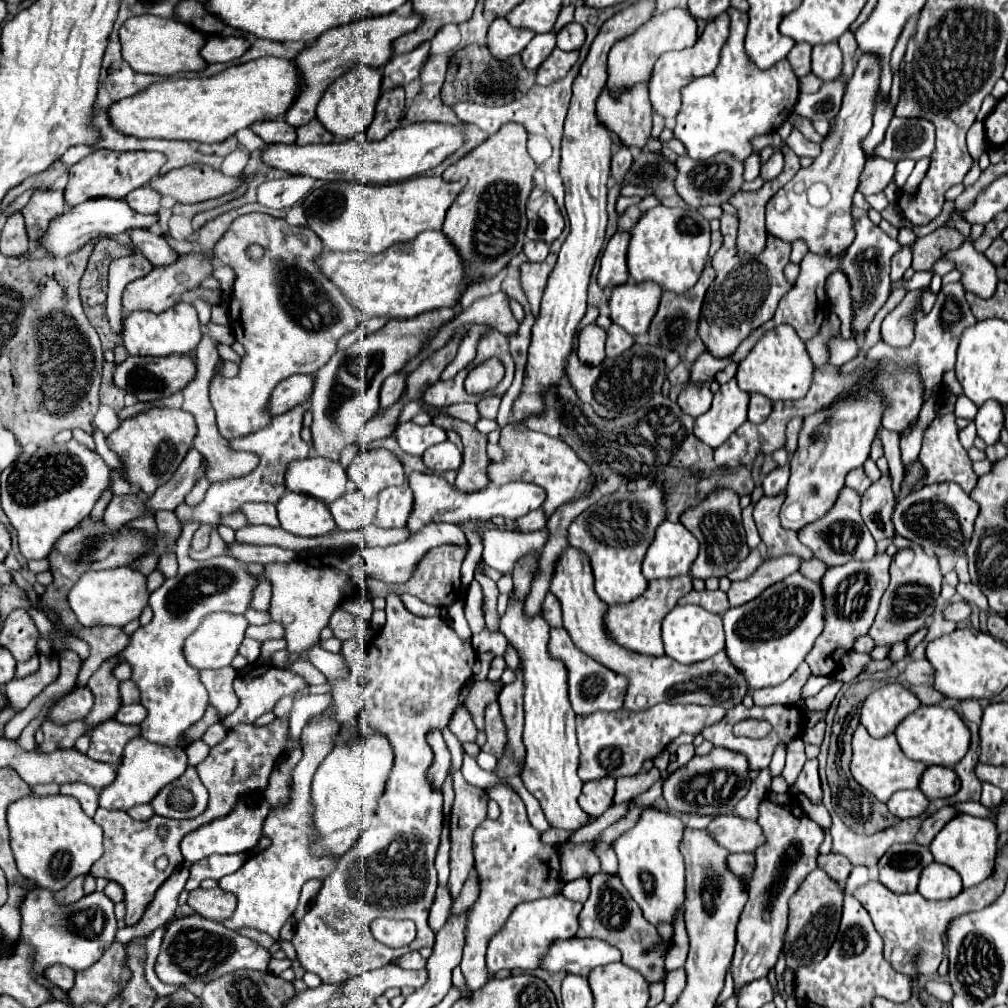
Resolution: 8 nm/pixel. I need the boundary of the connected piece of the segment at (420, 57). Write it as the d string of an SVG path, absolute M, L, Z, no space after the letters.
M423 42L415 50L393 56L385 66L383 66L383 88L397 88L397 86L407 86L415 78L419 78L419 72L429 56L429 42Z

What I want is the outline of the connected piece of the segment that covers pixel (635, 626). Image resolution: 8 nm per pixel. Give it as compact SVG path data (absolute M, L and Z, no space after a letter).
M677 576L669 580L651 580L649 588L645 590L643 596L629 604L617 604L609 606L605 614L605 626L609 632L613 632L615 640L639 654L649 654L649 656L663 656L663 640L661 640L661 622L663 618L677 606L679 598L689 594L693 590L691 576Z

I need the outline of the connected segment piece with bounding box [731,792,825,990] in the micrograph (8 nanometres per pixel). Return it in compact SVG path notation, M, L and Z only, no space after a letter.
M769 792L759 806L759 826L763 828L765 842L755 850L755 872L749 886L749 900L739 916L737 924L737 948L731 964L735 990L751 980L767 976L769 968L775 966L783 936L787 932L787 900L797 892L805 876L817 868L817 848L825 838L825 830L807 818L799 804L785 800L789 796Z

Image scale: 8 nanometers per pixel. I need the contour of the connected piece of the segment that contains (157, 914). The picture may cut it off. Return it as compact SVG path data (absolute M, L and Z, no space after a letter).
M181 864L165 884L159 886L159 890L155 892L155 898L153 902L147 906L145 914L143 914L143 924L139 926L125 926L121 930L117 930L115 934L115 942L129 942L145 932L153 932L155 928L159 928L161 924L165 924L173 914L175 914L175 908L177 908L177 896L179 892L183 890L185 882L189 878L189 864Z

